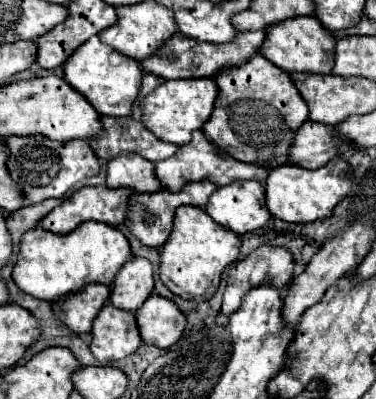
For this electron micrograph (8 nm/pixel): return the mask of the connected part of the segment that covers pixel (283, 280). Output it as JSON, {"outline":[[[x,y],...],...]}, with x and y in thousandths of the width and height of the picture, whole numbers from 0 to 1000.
{"outline":[[[686,622],[676,627],[665,642],[654,642],[638,657],[622,657],[606,672],[606,717],[596,727],[596,757],[585,772],[585,787],[612,792],[633,777],[633,767],[644,762],[644,747],[654,742],[654,727],[670,727],[676,717],[697,717],[697,712],[718,712],[734,727],[750,727],[771,712],[777,702],[777,677],[782,677],[782,657],[777,657],[777,637],[766,627],[750,622]]]}

